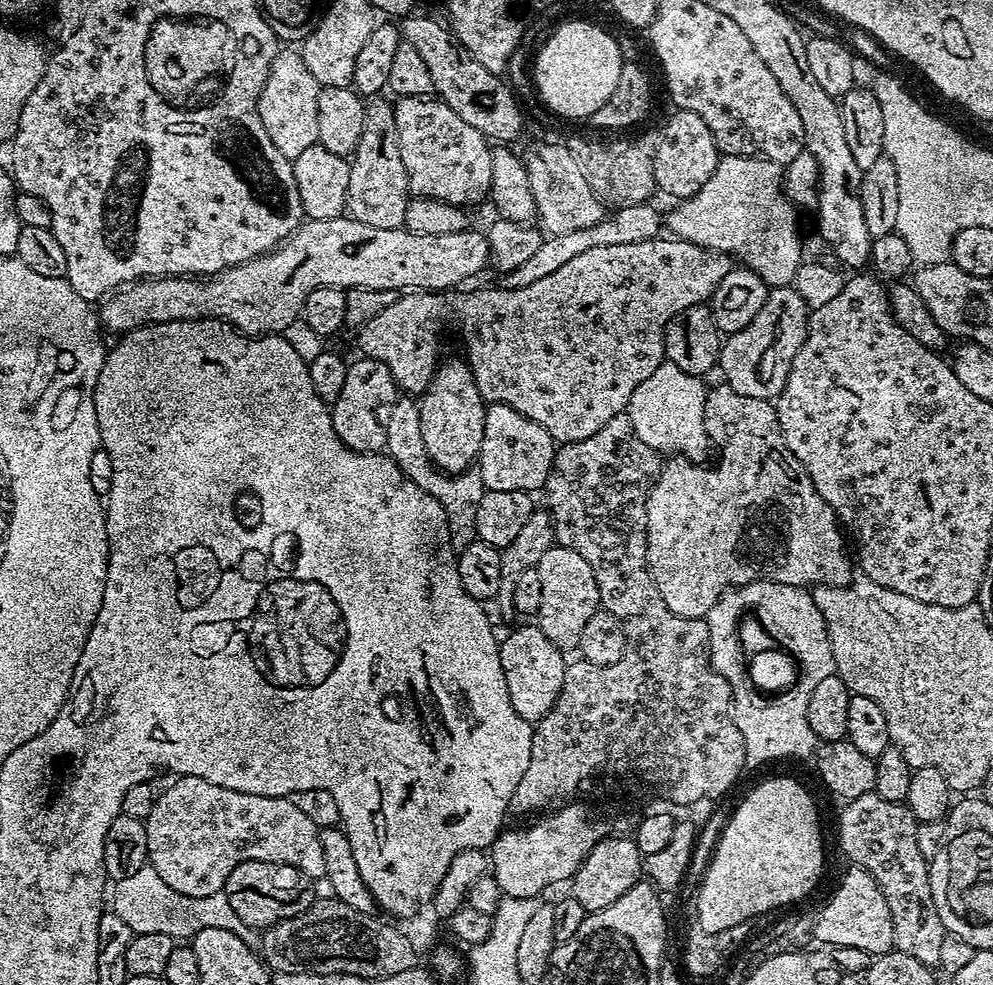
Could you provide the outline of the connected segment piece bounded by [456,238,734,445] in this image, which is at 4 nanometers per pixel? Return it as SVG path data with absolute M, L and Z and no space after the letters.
M657 238L655 240L643 240L642 242L626 242L624 246L594 246L594 250L586 250L586 254L578 254L576 258L570 258L564 266L558 266L554 274L546 274L539 282L531 286L521 288L488 288L485 292L476 292L464 300L464 308L456 312L460 319L460 336L464 339L464 348L468 351L466 364L471 369L472 382L476 385L476 391L481 401L489 405L505 404L513 408L518 414L534 421L541 430L546 433L549 441L557 445L573 444L582 438L588 438L602 428L607 428L613 423L616 412L623 413L628 406L630 394L641 384L646 376L654 369L661 367L664 354L664 341L661 336L664 324L674 314L678 314L687 308L695 308L703 305L712 297L712 291L730 274L734 267L733 257L724 252L710 252L706 248L699 248L697 244L690 244L685 240L675 238Z

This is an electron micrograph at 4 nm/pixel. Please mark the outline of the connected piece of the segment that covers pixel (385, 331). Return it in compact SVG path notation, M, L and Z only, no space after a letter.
M435 292L400 294L393 304L376 311L374 316L358 328L360 348L369 361L384 364L392 380L404 394L420 394L428 387L430 373L436 360L436 335L448 316L443 295Z

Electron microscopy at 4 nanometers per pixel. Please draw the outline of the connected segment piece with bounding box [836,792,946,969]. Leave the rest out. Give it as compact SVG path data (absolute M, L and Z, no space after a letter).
M875 792L862 794L862 798L854 798L843 805L840 812L840 825L836 832L840 835L840 848L852 859L857 868L866 870L870 878L882 890L882 898L886 898L886 906L890 906L890 922L892 923L892 943L895 951L910 954L910 958L918 958L927 968L935 969L938 957L942 954L942 938L946 935L942 918L938 918L938 906L934 906L934 894L930 890L929 857L918 850L918 823L907 803L895 804L886 802L886 798Z

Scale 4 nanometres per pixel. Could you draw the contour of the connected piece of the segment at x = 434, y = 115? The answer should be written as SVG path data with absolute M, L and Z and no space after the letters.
M431 99L400 100L394 104L394 148L406 177L406 188L416 198L464 206L475 194L480 175L486 172L486 136L475 123L463 120L439 99Z

